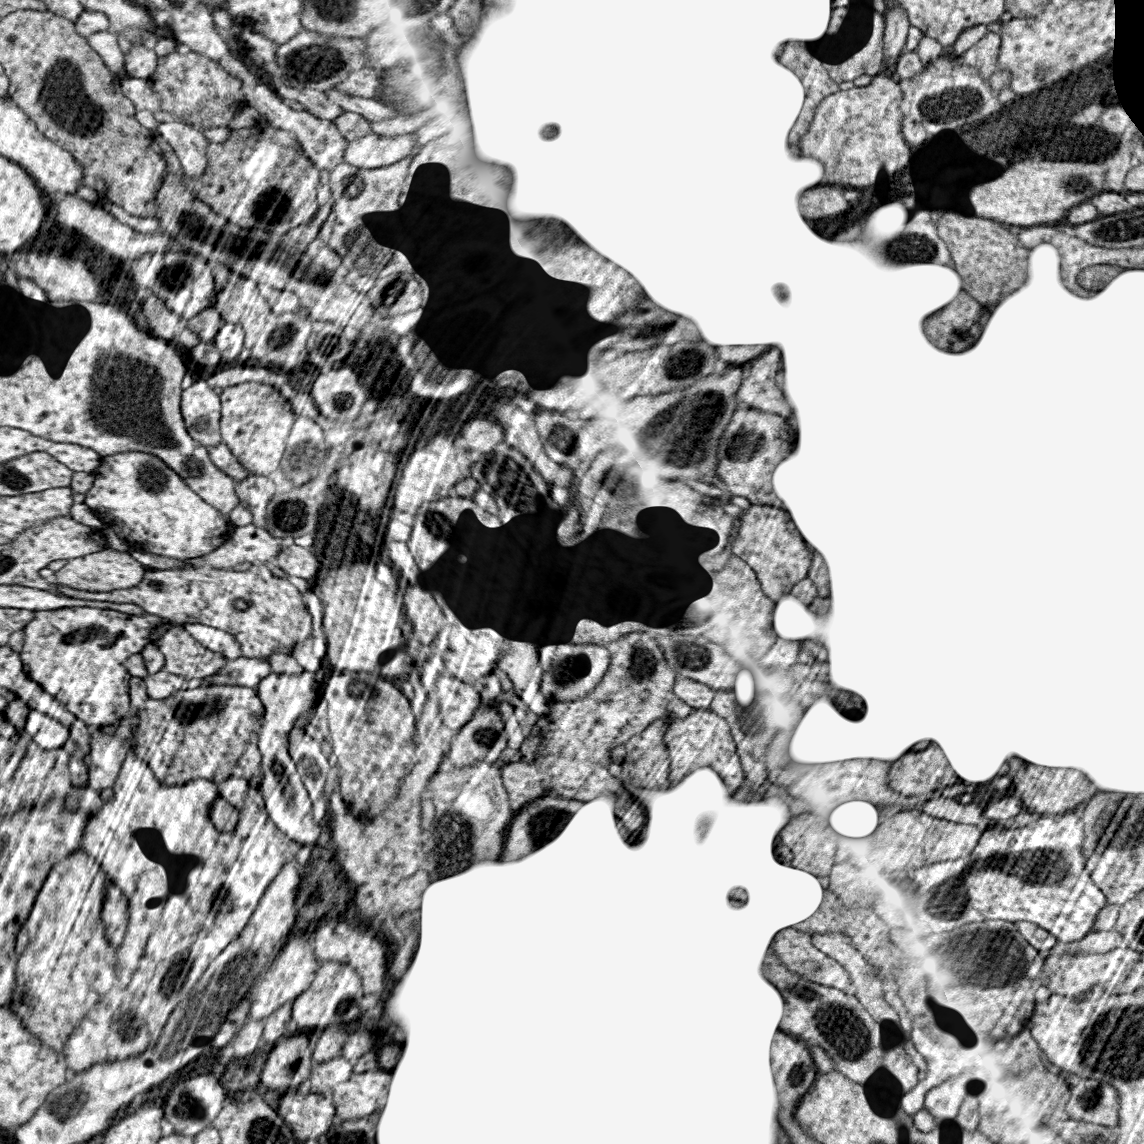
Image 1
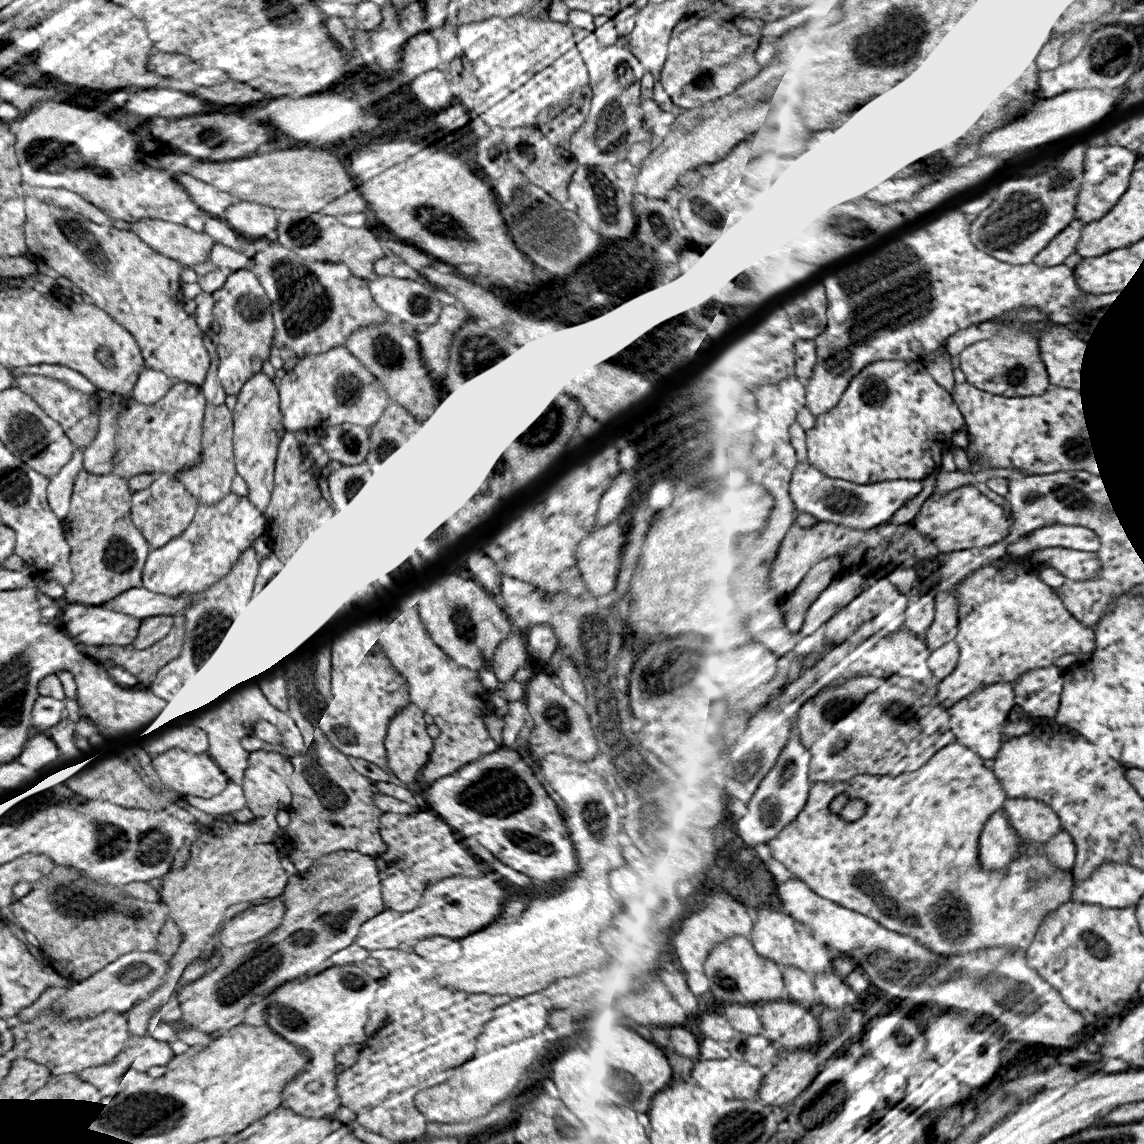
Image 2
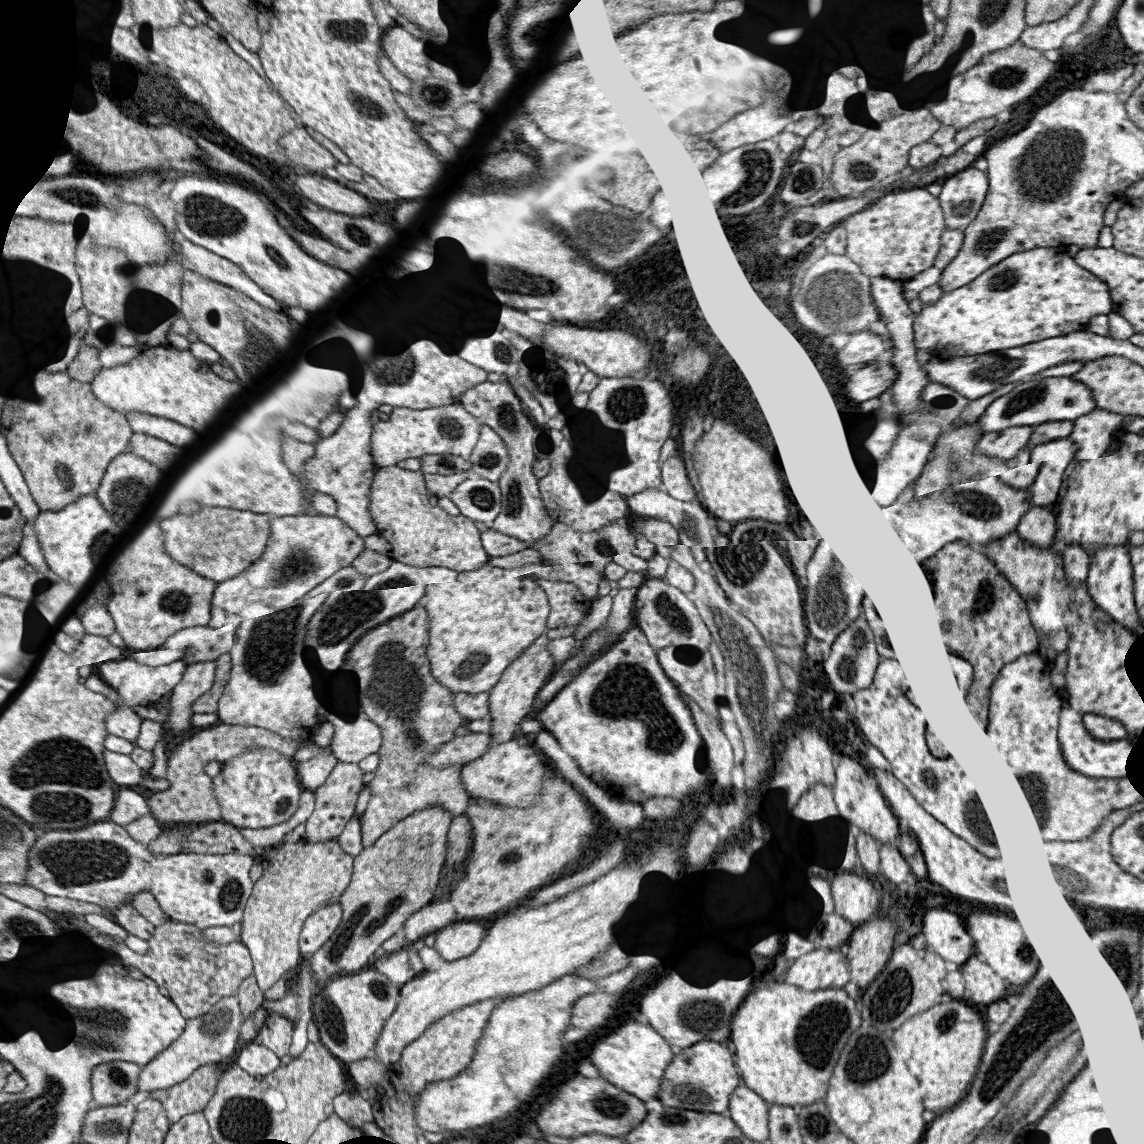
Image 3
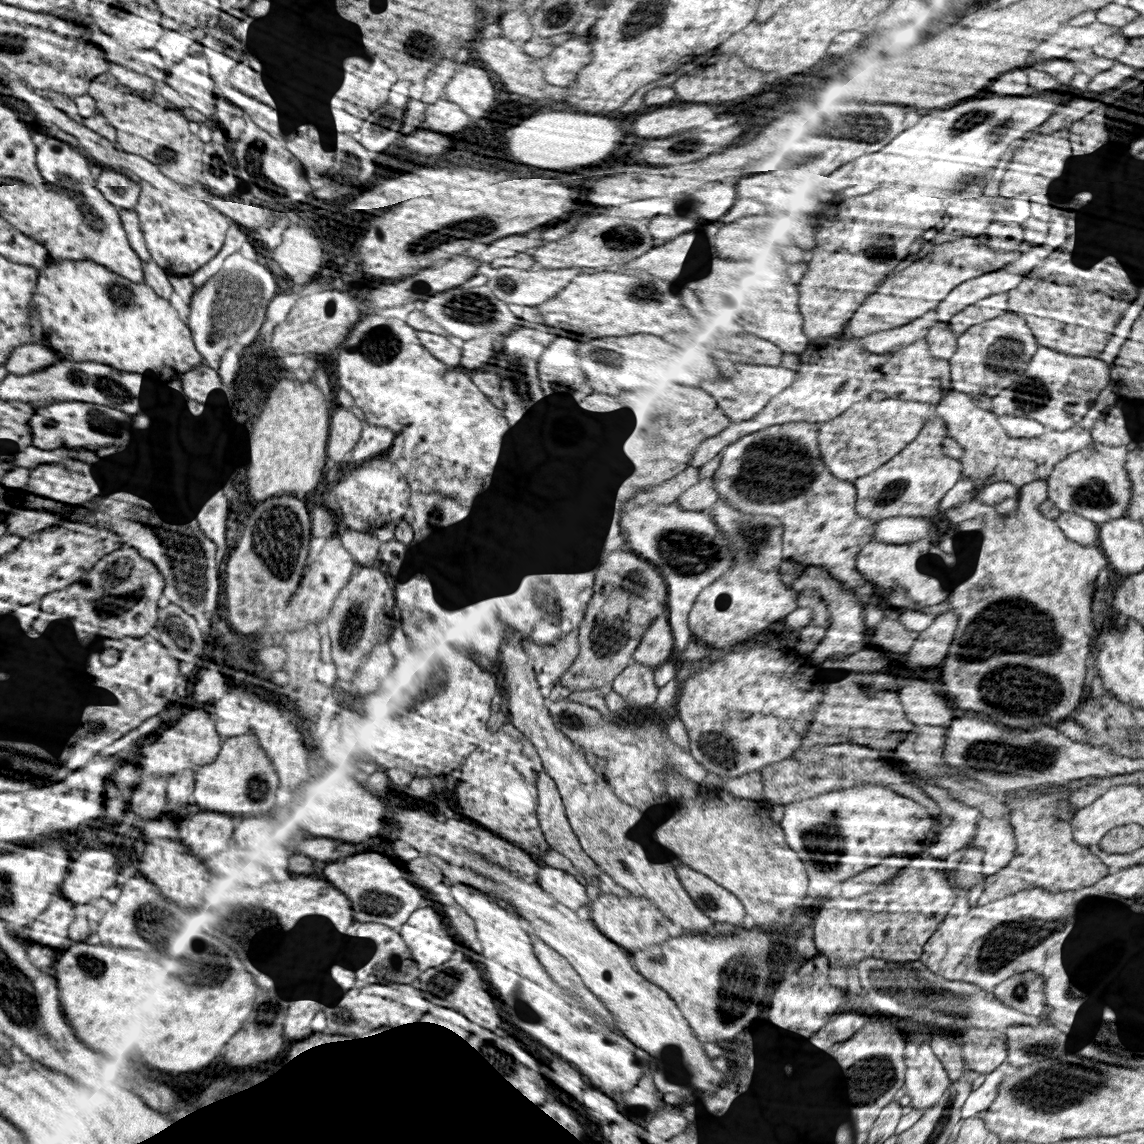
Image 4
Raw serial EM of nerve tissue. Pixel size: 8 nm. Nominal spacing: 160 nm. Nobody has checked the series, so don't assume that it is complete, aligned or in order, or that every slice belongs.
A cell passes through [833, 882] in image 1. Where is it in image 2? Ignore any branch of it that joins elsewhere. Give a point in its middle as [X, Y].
[234, 799]

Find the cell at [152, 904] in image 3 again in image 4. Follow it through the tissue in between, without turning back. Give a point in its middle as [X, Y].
[811, 772]

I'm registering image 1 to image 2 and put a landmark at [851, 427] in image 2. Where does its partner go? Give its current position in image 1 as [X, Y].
[195, 511]

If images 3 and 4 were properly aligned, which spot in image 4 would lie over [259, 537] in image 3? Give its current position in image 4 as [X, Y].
[815, 442]

